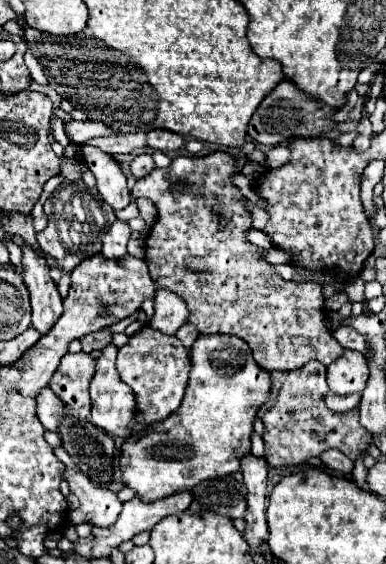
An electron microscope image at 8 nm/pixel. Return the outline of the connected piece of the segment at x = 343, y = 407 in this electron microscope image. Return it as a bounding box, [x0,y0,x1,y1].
[327,392,361,412]

